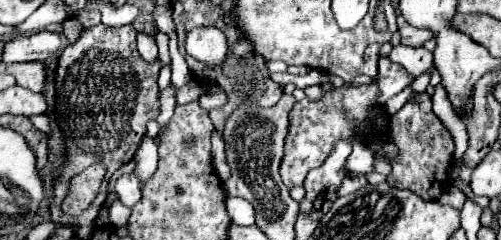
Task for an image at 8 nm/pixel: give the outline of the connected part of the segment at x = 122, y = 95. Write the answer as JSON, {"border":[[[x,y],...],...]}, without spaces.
{"border":[[[99,23],[91,29],[85,29],[77,45],[69,45],[63,49],[55,69],[55,117],[65,139],[65,163],[61,165],[61,173],[69,173],[73,177],[93,163],[103,163],[107,169],[103,187],[107,187],[113,171],[133,159],[143,135],[147,133],[147,123],[151,119],[157,119],[159,115],[159,99],[157,99],[159,69],[161,69],[159,61],[149,65],[139,55],[135,47],[133,25],[109,27]]]}

